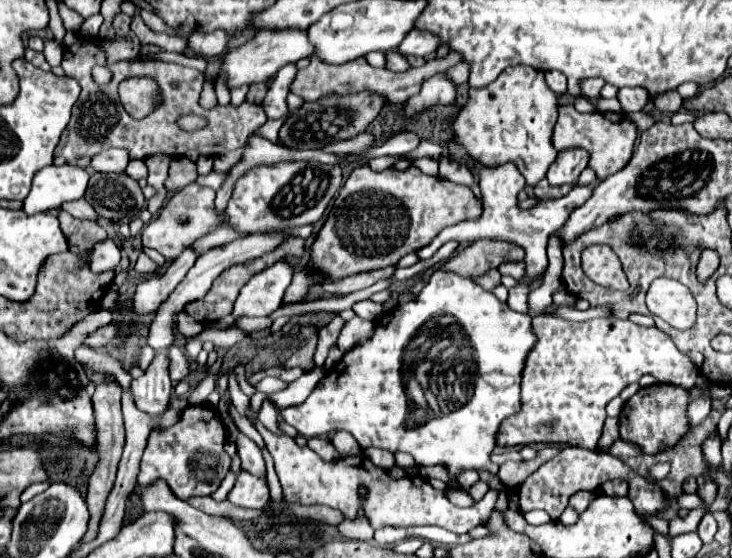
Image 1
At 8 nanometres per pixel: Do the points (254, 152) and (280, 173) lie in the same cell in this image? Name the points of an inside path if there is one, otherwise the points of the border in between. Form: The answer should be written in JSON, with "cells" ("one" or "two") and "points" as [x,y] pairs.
{"cells":"two","points":[[225,211],[235,184],[244,175],[247,175],[247,172],[258,167],[271,167],[283,162],[298,162]]}

